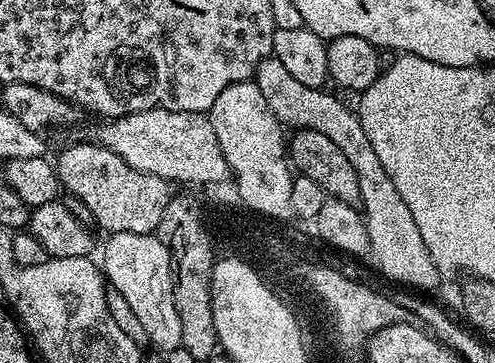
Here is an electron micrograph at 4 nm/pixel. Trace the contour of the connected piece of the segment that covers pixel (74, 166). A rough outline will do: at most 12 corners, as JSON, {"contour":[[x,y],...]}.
{"contour":[[94,141],[57,158],[107,233],[158,232],[166,179]]}

